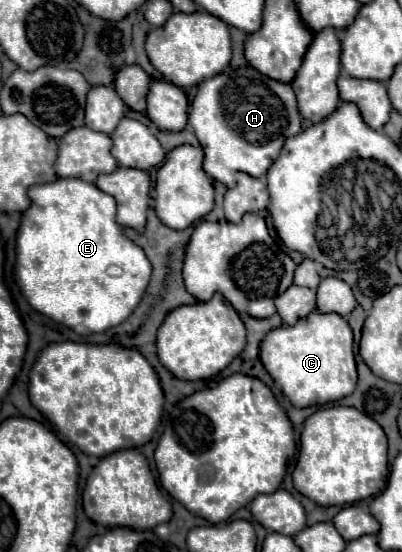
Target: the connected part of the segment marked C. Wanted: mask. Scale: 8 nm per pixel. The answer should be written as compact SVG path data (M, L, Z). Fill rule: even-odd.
M312 311L294 325L284 325L272 329L260 343L260 359L272 379L282 387L284 395L292 401L294 407L326 405L350 395L356 387L356 361L354 361L354 335L348 321L336 313Z

